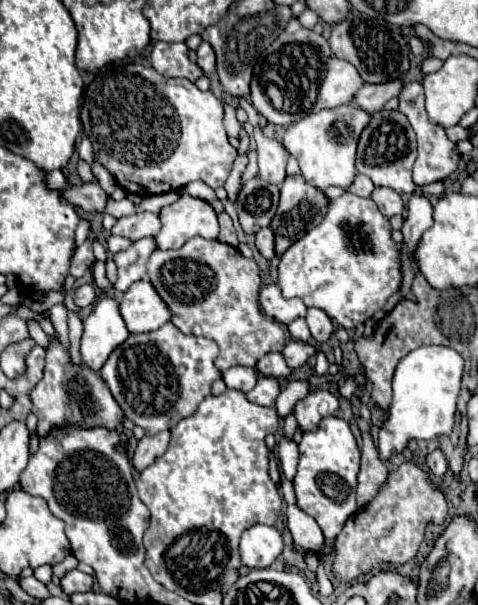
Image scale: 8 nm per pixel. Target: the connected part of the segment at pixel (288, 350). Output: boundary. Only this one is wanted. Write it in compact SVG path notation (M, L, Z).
M290 341L282 349L282 355L284 355L286 365L290 369L298 369L308 361L310 355L314 355L314 347L308 345L308 343L302 343L302 341Z

